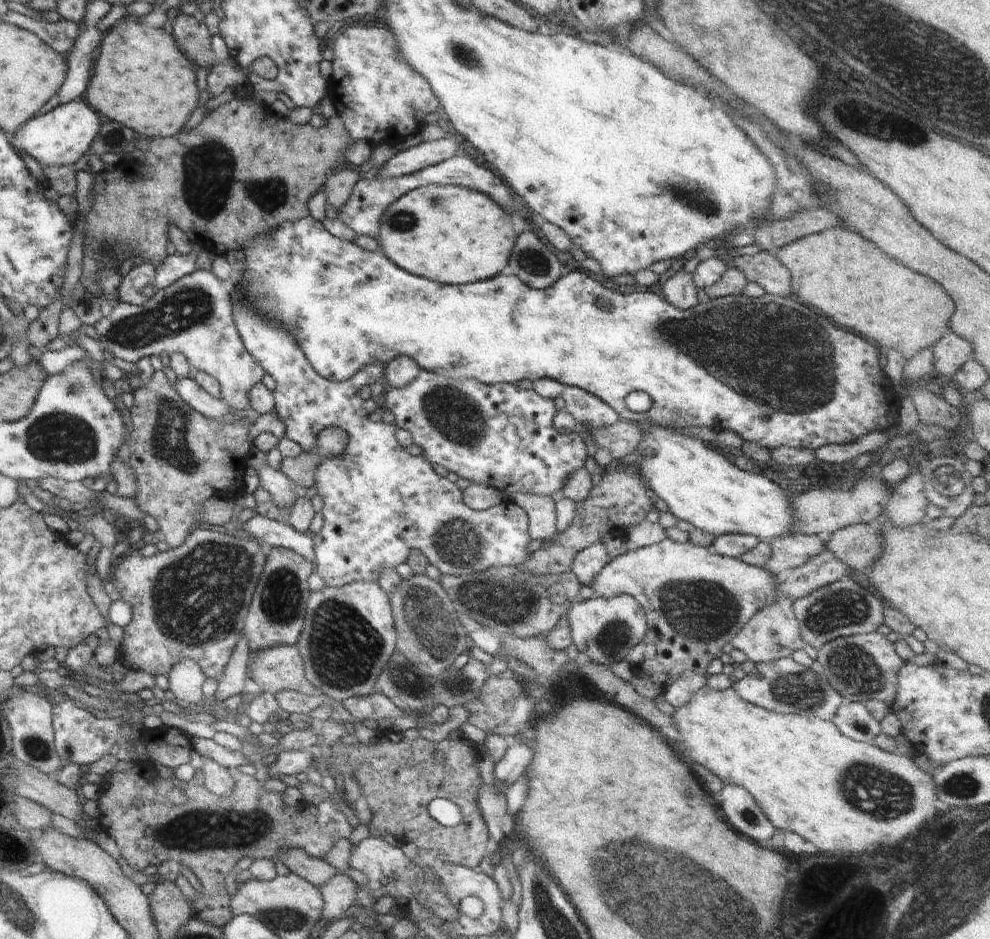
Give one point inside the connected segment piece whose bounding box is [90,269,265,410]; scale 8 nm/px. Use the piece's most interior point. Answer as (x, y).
(193, 317)

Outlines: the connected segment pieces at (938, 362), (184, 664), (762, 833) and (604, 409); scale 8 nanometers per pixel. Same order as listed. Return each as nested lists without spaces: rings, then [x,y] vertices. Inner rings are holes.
[[[952,332],[943,336],[931,349],[933,370],[942,376],[953,377],[968,359],[973,358],[972,343]]]
[[[185,658],[174,664],[167,678],[169,689],[176,696],[175,701],[199,704],[206,699],[202,693],[205,676],[200,666],[193,660]]]
[[[724,786],[716,796],[716,802],[736,830],[754,838],[760,844],[769,844],[768,838],[772,838],[774,826],[762,814],[762,809],[750,792],[746,792],[742,786]]]
[[[564,385],[563,410],[572,414],[580,428],[604,428],[619,419],[616,411],[600,398],[575,386]]]

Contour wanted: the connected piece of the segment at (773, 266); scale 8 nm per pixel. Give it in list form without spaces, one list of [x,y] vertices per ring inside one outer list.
[[[760,251],[755,255],[740,255],[734,258],[733,264],[748,282],[756,282],[764,288],[766,294],[792,296],[790,270],[778,262],[775,252]]]

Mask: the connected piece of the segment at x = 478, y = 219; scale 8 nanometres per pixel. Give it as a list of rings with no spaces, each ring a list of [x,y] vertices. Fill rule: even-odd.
[[[435,184],[415,188],[404,194],[404,196],[394,200],[394,202],[386,208],[384,214],[382,214],[382,218],[380,218],[380,228],[378,228],[378,241],[380,248],[382,249],[382,254],[386,256],[390,262],[394,262],[398,268],[402,268],[402,270],[406,270],[406,272],[409,272],[410,274],[415,274],[416,276],[449,285],[463,285],[480,282],[481,280],[494,278],[501,273],[506,273],[510,254],[512,254],[516,238],[518,238],[518,234],[516,234],[516,230],[512,228],[512,215],[508,214],[504,208],[500,208],[500,206],[496,204],[496,201],[492,200],[490,196],[486,196],[486,194],[482,194],[482,192],[474,192],[474,190],[468,190],[468,188],[459,186],[442,186]]]

